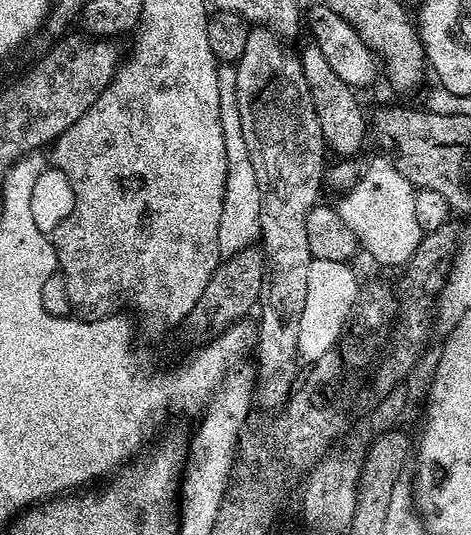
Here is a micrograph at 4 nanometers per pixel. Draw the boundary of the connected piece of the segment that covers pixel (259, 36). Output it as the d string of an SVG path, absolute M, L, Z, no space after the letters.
M270 28L251 29L244 52L238 58L236 76L236 100L240 108L240 128L244 132L244 144L260 188L260 220L262 226L261 245L266 255L266 278L258 297L262 319L256 322L256 350L262 353L262 370L270 374L258 386L259 403L266 406L281 393L289 393L296 377L296 364L290 358L294 343L295 323L299 310L308 300L308 272L310 271L310 249L308 248L308 212L319 205L318 193L324 189L324 165L322 157L328 147L321 134L320 120L312 102L312 95L301 67L299 55L286 47L287 43Z

